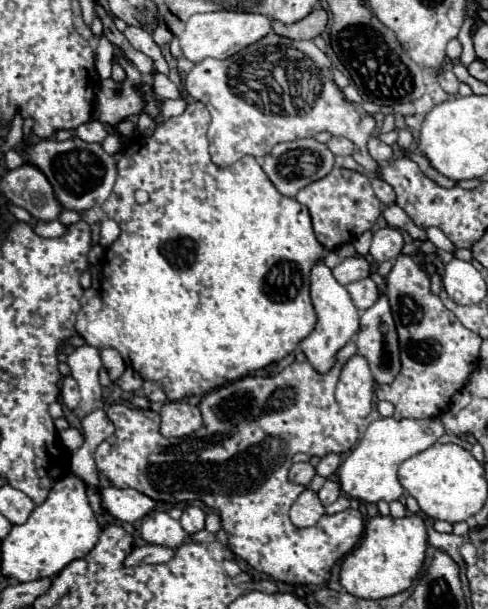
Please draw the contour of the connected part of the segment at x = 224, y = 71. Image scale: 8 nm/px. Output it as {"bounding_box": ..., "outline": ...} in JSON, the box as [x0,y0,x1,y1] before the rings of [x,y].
{"bounding_box":[183,32,395,206],"outline":[[[269,32],[235,56],[197,62],[193,70],[185,74],[183,88],[211,112],[209,152],[217,166],[231,166],[247,154],[263,158],[279,142],[329,132],[331,136],[345,136],[353,142],[353,158],[363,168],[363,174],[369,176],[375,196],[385,206],[395,202],[393,188],[375,176],[377,162],[367,152],[367,140],[375,130],[373,116],[369,116],[361,104],[345,98],[343,90],[333,82],[329,58],[313,40],[295,42]]]}

